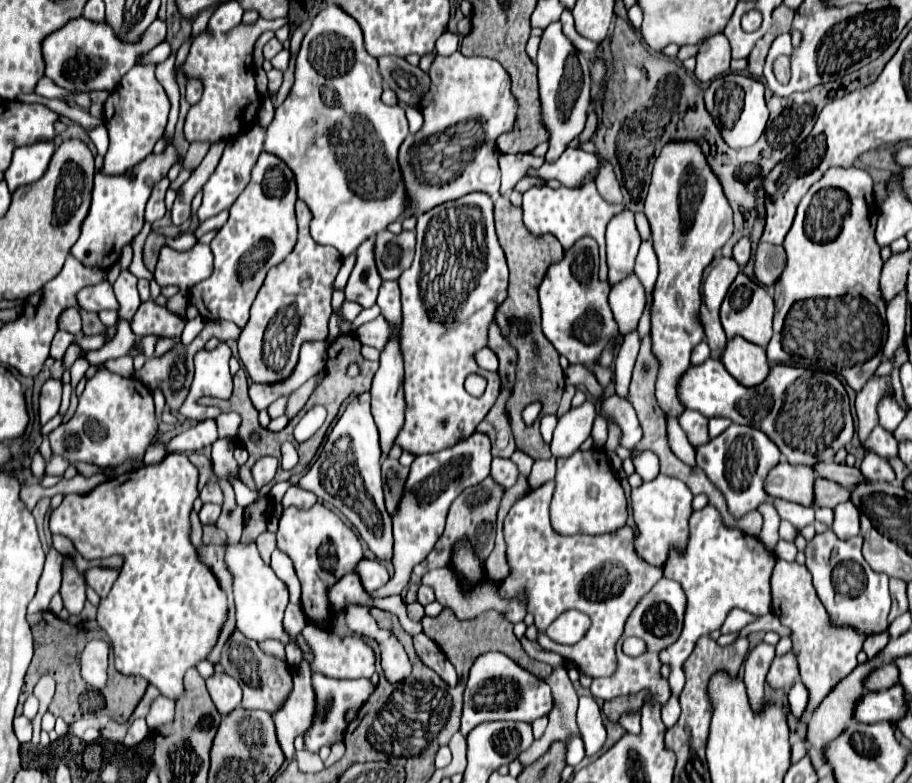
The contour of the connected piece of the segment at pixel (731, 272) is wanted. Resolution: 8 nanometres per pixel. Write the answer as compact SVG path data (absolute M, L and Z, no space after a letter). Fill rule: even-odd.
M717 255L703 275L703 289L701 289L701 323L705 329L705 337L711 349L711 357L721 359L723 347L727 345L725 331L719 321L719 307L727 295L729 285L737 277L741 267L731 257Z

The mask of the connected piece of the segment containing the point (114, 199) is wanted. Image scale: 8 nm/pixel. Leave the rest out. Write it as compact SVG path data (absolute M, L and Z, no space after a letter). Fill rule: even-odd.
M169 145L159 155L151 153L135 169L129 169L123 175L103 175L103 173L97 173L95 175L91 209L89 209L87 219L83 221L81 237L73 245L71 255L75 259L79 259L83 265L89 265L89 267L109 269L113 263L117 263L123 245L133 241L133 237L143 227L145 205L147 205L147 199L151 195L151 189L155 187L155 183L159 183L169 173L169 169L177 161L181 161L181 155L177 153L175 145Z

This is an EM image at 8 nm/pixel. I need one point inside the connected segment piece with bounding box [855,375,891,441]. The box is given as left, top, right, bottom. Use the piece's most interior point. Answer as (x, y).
(866, 401)

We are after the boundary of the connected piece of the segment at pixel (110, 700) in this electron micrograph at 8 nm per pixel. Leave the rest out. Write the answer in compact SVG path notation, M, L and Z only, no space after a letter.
M109 669L109 681L103 689L105 693L105 709L109 717L119 723L125 723L133 709L137 707L139 699L143 697L147 681L143 677L121 675L117 669Z

